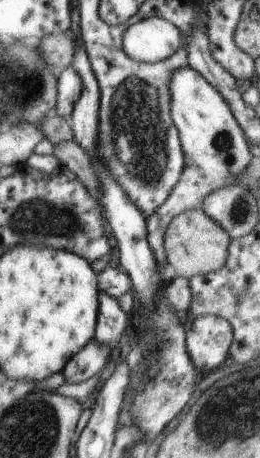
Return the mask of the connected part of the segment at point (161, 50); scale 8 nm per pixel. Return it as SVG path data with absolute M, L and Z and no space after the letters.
M149 17L129 26L122 43L125 54L131 60L145 63L163 61L184 46L179 28L157 17Z

